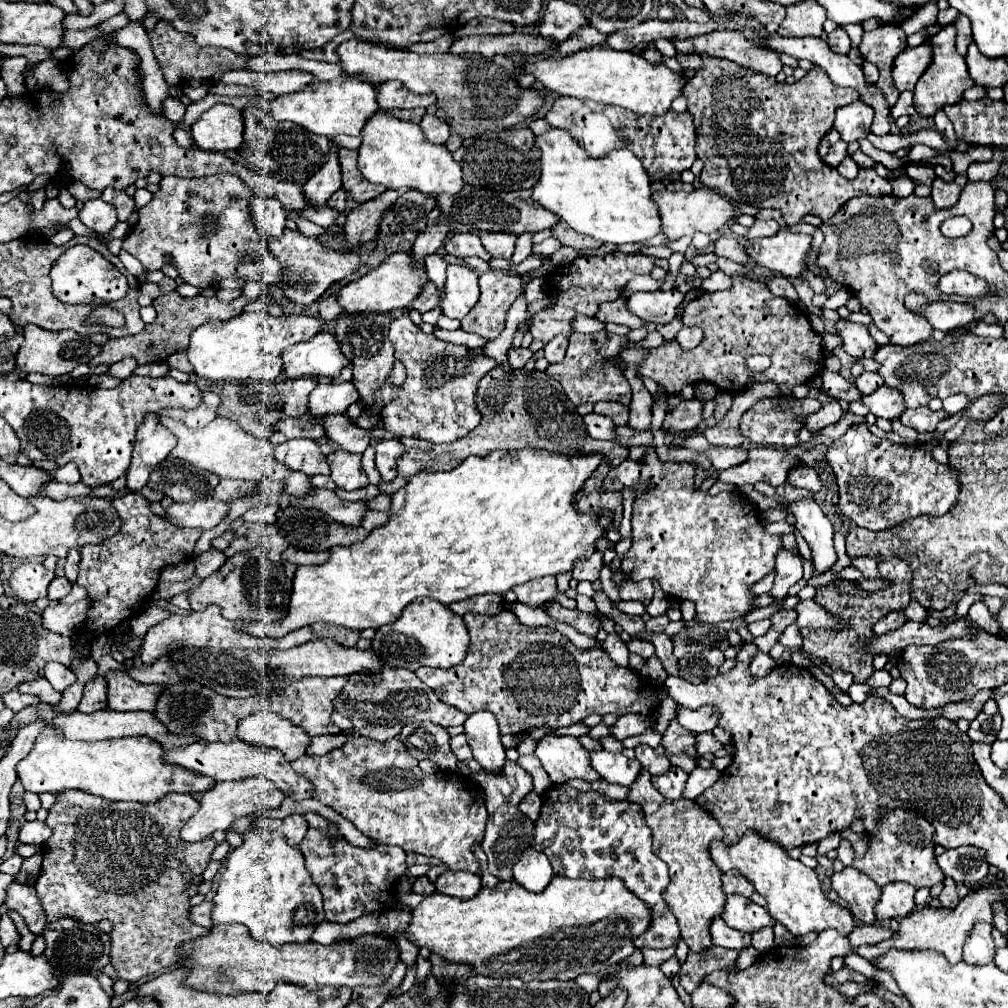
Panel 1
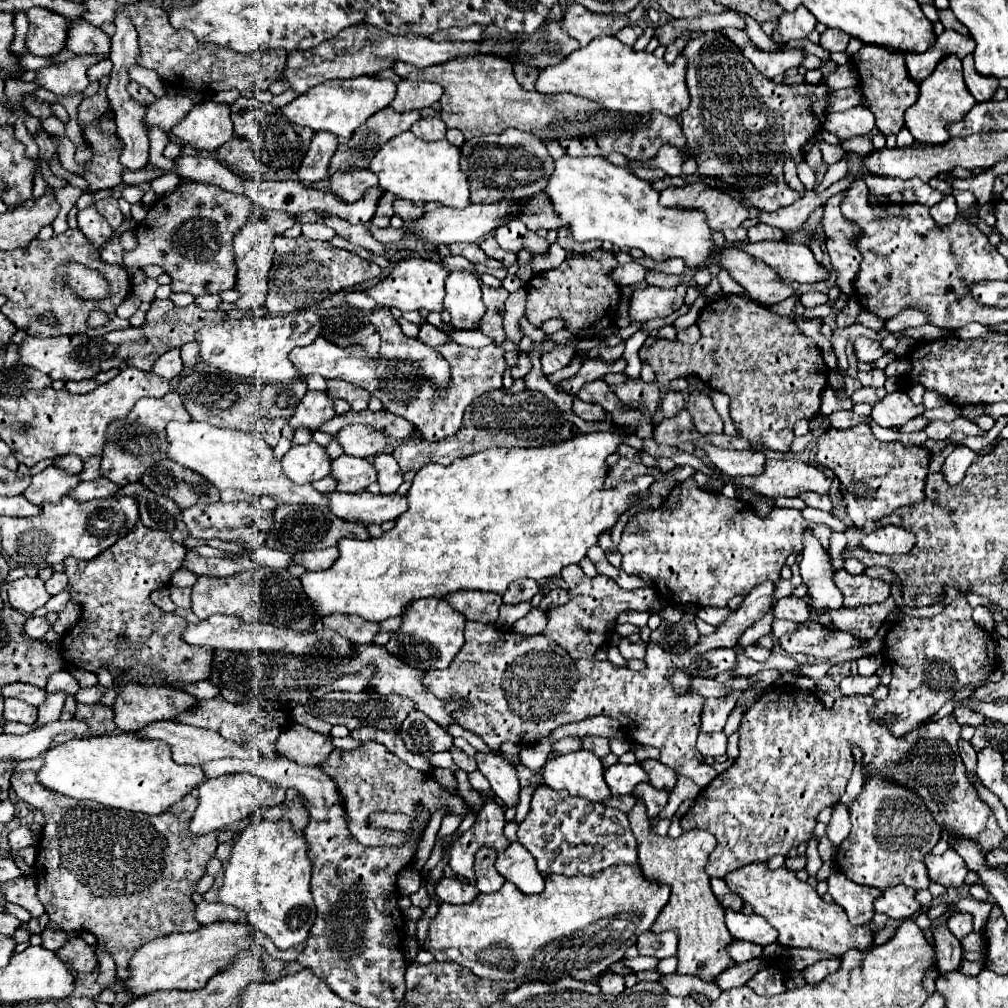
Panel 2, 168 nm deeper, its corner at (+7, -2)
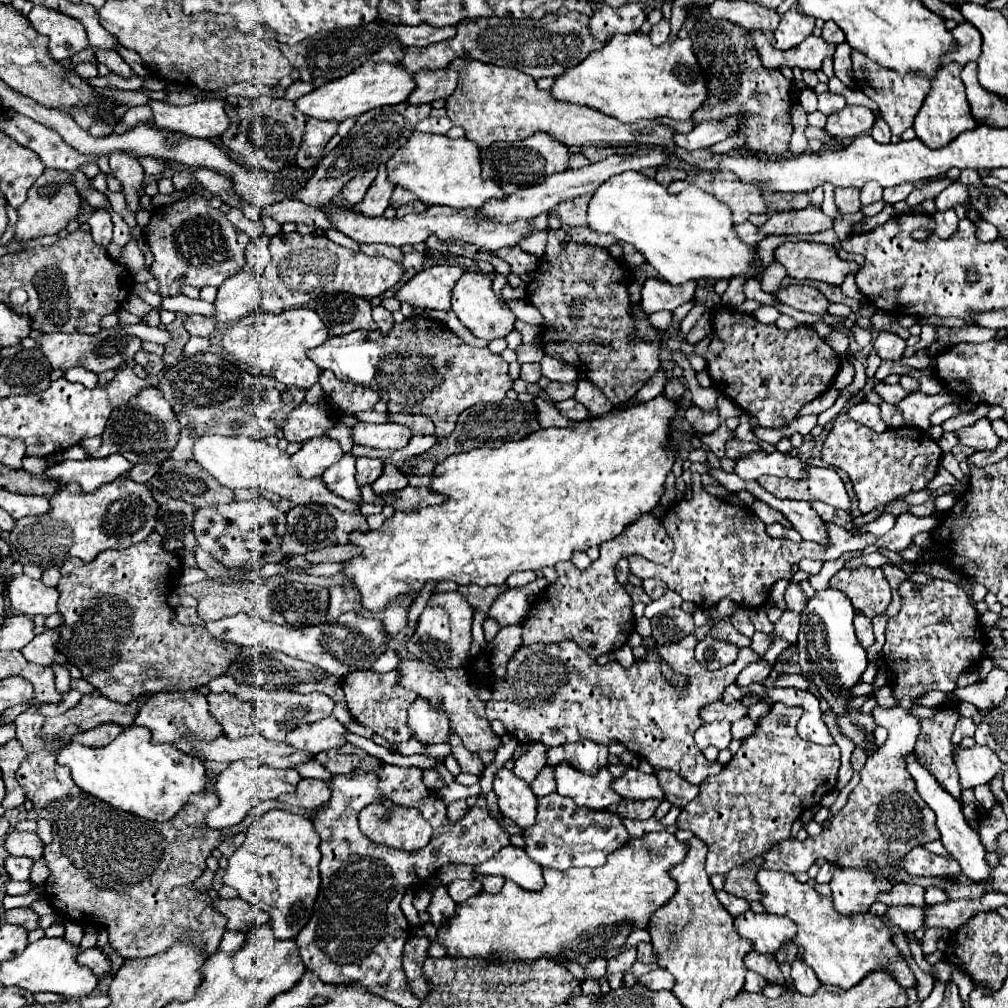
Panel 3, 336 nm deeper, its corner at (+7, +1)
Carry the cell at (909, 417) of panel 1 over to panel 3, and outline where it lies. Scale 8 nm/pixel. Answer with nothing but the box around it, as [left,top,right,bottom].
[954,419,998,451]

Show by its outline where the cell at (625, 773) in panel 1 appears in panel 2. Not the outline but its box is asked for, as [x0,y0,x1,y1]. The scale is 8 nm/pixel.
[604,764,648,796]

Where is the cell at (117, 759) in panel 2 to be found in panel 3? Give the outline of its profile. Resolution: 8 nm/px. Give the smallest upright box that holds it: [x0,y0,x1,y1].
[56,727,206,821]

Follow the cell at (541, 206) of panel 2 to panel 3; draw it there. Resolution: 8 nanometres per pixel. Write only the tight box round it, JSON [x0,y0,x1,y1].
[550,195,590,225]

